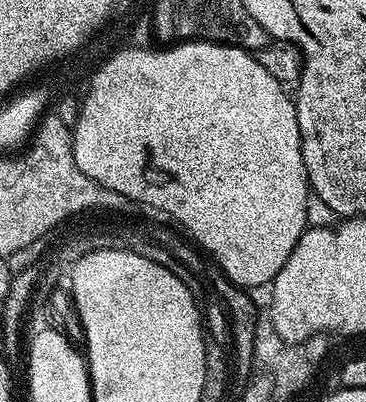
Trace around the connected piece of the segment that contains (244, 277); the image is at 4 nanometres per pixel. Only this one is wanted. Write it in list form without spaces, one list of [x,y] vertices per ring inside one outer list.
[[[208,42],[204,46],[180,46],[177,51],[165,51],[165,55],[125,51],[125,55],[117,55],[117,59],[97,75],[93,95],[89,95],[89,103],[85,103],[85,110],[79,113],[77,124],[71,128],[75,165],[79,165],[91,181],[99,181],[99,185],[127,197],[135,205],[155,205],[162,216],[170,215],[175,222],[182,223],[189,230],[188,238],[221,266],[220,274],[236,287],[252,289],[272,283],[279,269],[287,265],[287,257],[291,257],[299,237],[307,229],[307,199],[311,194],[307,169],[303,165],[297,105],[290,92],[288,95],[285,91],[288,91],[286,84],[263,69],[253,53],[239,46]]]

